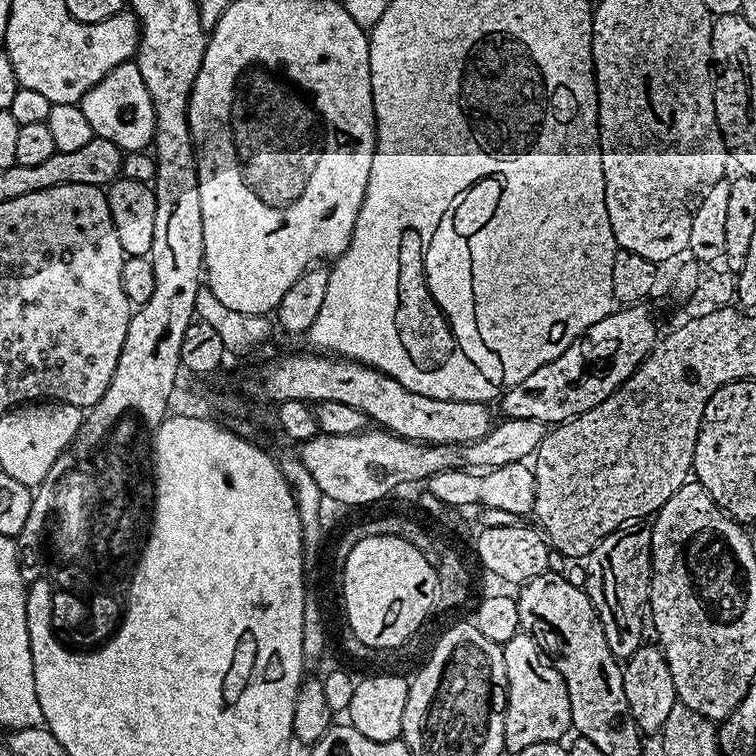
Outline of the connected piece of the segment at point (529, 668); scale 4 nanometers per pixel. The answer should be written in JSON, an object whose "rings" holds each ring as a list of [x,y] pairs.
{"rings":[[[517,634],[502,645],[504,680],[508,683],[508,705],[504,708],[504,747],[514,754],[534,742],[559,741],[564,731],[572,728],[569,698],[555,663],[528,634]]]}

